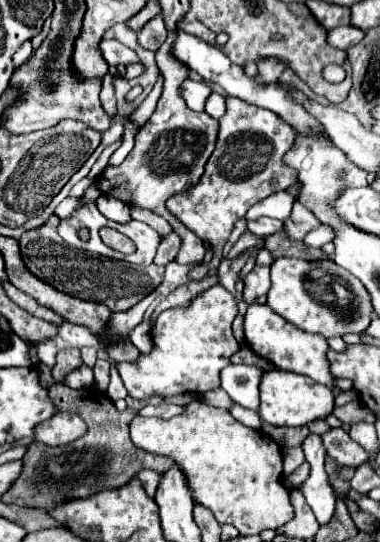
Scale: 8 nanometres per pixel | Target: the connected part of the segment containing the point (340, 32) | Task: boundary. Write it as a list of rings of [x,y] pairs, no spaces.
[[[340,26],[328,30],[328,44],[338,50],[348,50],[350,46],[358,44],[364,38],[364,32],[354,26]]]

